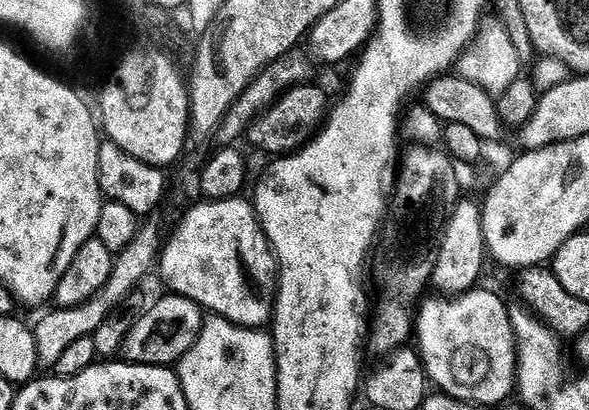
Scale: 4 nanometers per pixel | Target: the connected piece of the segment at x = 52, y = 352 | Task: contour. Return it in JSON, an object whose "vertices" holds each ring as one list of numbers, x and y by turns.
{"vertices":[[159,215,148,216,140,224,133,243,129,243,129,247,125,247,120,253,115,254,113,275,109,279,109,283,105,283,105,287,101,291,97,291,97,295,93,295,93,299,89,299,77,307,65,307,64,309,51,307,46,310,48,313,33,325,40,370,54,370,57,359,61,359,61,355,76,339,94,337,97,327,101,327,101,323,105,323,108,315,121,309,129,299,129,295,136,292,140,288,139,284,150,275,151,269,153,273,160,260,164,244,165,233,163,237,162,219,159,218]]}

